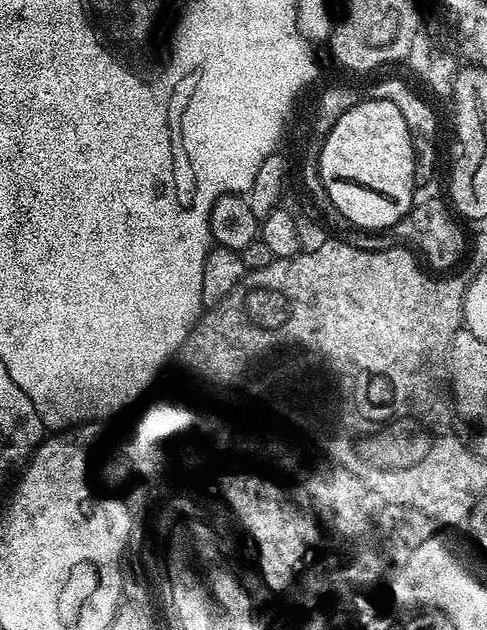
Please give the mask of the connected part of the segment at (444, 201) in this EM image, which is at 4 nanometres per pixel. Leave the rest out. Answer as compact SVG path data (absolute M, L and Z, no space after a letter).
M431 181L429 183L418 183L415 186L412 205L406 216L398 223L396 234L403 239L399 239L403 244L409 245L421 256L427 268L438 273L446 273L457 268L454 266L461 259L463 262L468 251L468 239L466 243L466 235L462 232L461 225L463 226L456 218L451 204L448 202L448 195L443 184L441 187L438 181Z

